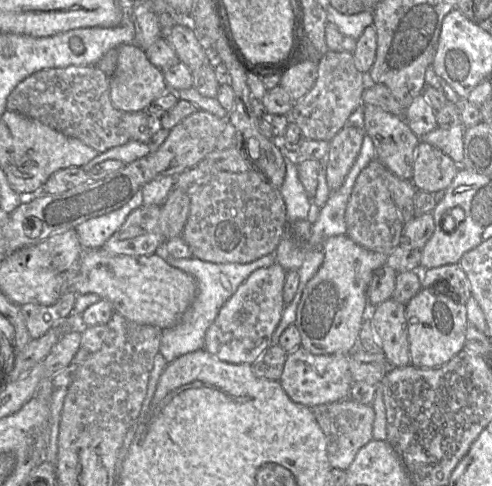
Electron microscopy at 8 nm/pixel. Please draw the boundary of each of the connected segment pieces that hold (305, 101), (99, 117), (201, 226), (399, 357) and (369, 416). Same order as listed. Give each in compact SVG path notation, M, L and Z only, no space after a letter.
M328 50L318 63L317 79L309 92L297 100L289 118L302 131L305 139L329 141L346 125L349 116L362 103L367 76L358 68L353 53Z
M68 66L35 72L22 80L9 94L6 110L36 119L67 136L81 140L99 153L130 140L149 143L152 138L148 128L147 111L125 112L115 108L110 99L109 77L96 66Z
M203 159L176 176L173 188L182 189L190 198L189 215L181 236L193 257L212 263L250 263L276 251L287 232L286 206L279 188L266 182L255 170L233 173L217 168Z
M390 298L369 311L383 354L391 367L404 367L410 363L405 305Z
M350 398L311 408L326 437L327 454L333 468L346 470L358 451L373 439L375 411L372 405L356 403Z

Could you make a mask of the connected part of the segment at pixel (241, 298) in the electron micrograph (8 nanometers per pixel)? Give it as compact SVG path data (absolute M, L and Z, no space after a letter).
M278 262L254 271L221 307L217 317L206 331L204 348L222 361L253 365L270 347L272 335L281 320L286 305L283 300L286 272Z

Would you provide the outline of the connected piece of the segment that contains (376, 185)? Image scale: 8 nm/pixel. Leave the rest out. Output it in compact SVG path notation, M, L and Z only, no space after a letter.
M376 157L360 172L345 210L346 235L364 249L390 254L399 245L404 222L386 185L387 167Z

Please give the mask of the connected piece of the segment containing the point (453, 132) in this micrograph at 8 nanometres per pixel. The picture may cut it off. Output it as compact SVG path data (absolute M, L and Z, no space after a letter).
M462 123L451 128L437 127L423 135L420 141L429 143L448 155L456 164L461 165L464 159L464 131Z

